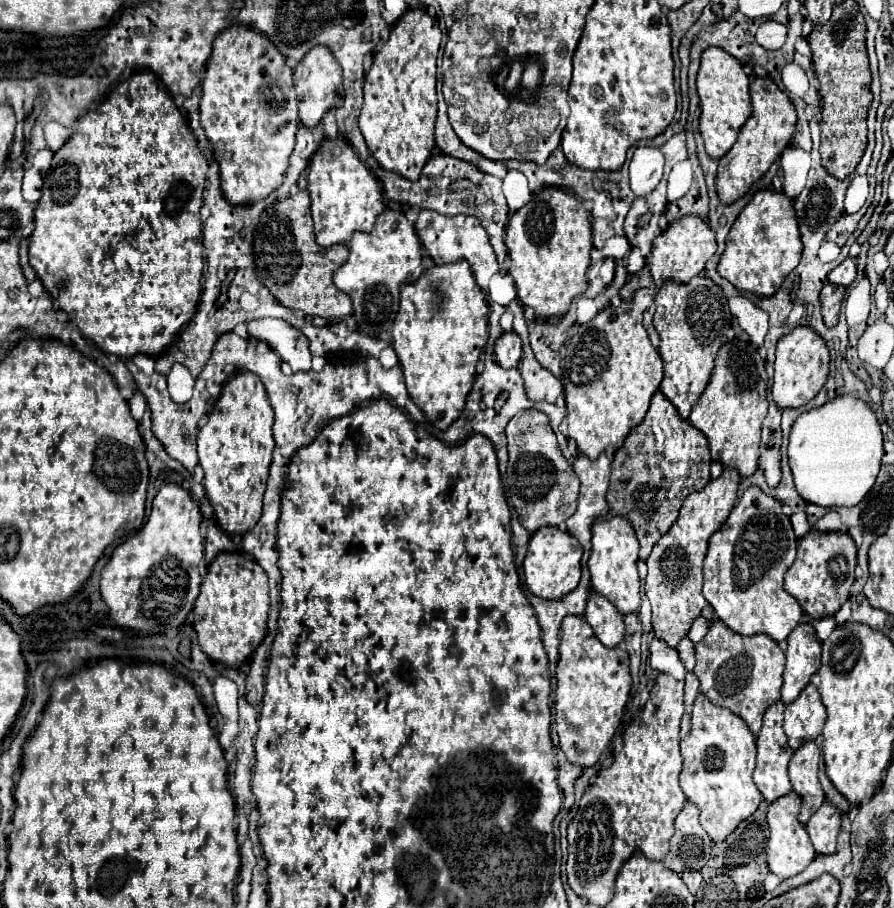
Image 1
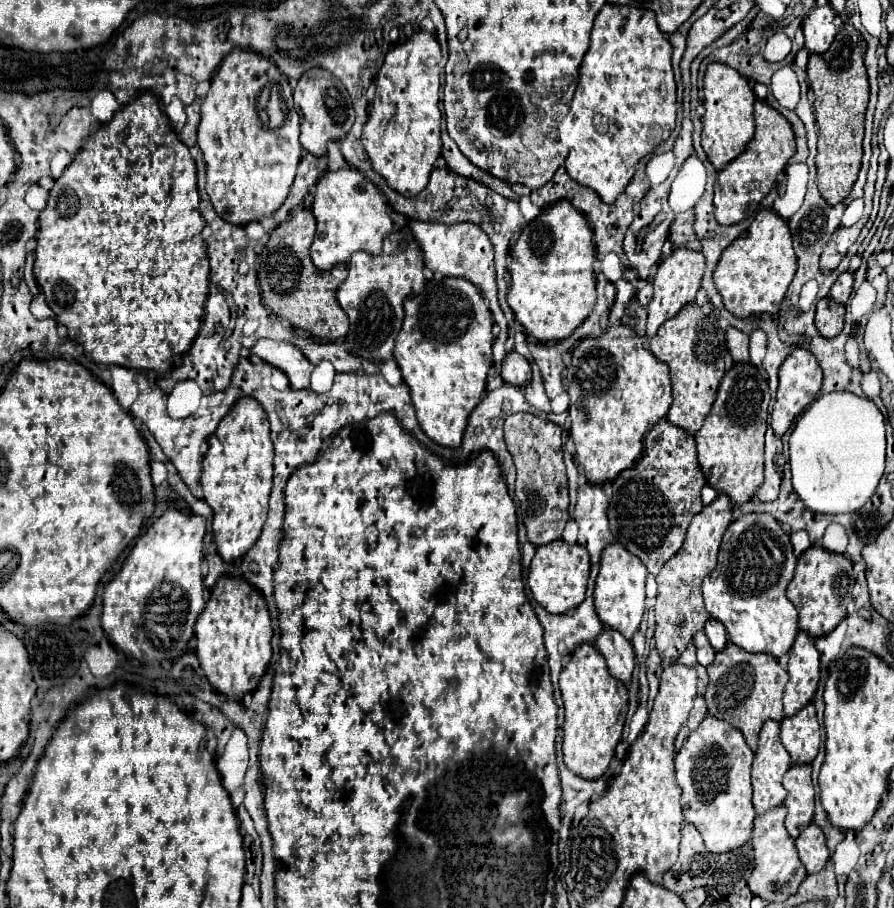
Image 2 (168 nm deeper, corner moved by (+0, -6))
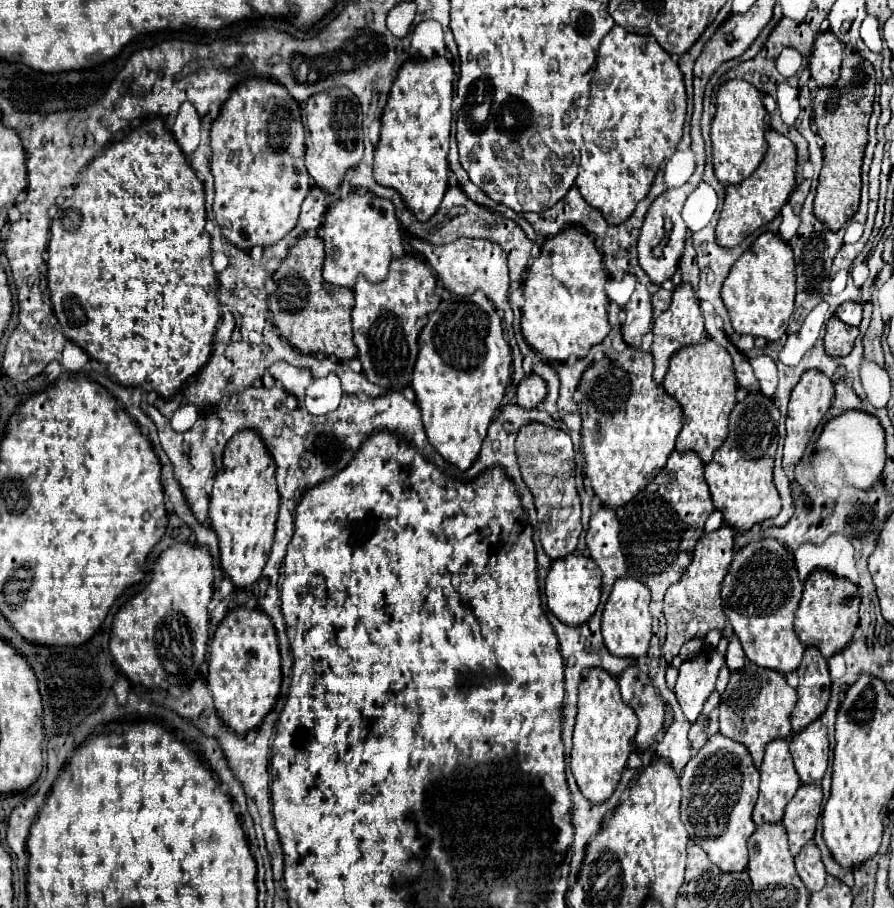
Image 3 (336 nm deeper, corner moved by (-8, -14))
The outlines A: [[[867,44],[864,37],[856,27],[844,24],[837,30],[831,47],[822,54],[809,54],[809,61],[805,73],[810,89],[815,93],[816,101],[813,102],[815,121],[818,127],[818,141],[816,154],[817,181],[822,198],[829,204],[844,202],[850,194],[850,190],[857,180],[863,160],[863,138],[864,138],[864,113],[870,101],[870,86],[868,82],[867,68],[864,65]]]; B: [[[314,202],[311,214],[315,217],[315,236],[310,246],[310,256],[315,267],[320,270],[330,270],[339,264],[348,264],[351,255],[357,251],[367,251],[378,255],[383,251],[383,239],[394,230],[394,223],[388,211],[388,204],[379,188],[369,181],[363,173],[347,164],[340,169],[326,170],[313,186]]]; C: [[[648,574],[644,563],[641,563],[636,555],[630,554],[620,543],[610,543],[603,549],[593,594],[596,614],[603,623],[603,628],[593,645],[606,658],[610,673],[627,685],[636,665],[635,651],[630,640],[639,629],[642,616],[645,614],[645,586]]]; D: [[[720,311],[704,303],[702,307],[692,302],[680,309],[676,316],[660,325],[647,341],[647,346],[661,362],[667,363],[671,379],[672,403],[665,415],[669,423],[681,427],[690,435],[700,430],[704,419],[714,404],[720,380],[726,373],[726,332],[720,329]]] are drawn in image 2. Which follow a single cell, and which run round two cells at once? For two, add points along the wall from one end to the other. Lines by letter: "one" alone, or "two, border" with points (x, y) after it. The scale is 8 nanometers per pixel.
A: one
B: one
C: two, border (603, 626), (610, 626), (629, 640)
D: one

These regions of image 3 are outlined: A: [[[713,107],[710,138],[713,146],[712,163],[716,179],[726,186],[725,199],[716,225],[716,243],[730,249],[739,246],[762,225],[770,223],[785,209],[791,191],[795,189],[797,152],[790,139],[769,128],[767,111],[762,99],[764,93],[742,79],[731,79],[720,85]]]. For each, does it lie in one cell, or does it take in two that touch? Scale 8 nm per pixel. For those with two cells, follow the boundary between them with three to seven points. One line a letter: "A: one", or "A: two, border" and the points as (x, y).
A: two, border (769, 128), (764, 133), (766, 149), (758, 166), (740, 182), (726, 186)

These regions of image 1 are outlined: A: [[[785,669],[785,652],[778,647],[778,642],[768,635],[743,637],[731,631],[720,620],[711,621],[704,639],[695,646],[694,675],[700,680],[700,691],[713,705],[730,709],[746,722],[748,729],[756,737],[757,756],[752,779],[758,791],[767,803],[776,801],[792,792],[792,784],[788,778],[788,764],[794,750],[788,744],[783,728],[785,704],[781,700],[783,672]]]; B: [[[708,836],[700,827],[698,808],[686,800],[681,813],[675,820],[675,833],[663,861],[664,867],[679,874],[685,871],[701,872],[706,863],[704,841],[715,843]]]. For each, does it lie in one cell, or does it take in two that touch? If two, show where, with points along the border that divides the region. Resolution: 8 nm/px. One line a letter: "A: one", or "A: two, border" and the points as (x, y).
A: two, border (780, 700), (776, 700), (763, 713), (761, 726), (758, 734), (755, 736)
B: one

